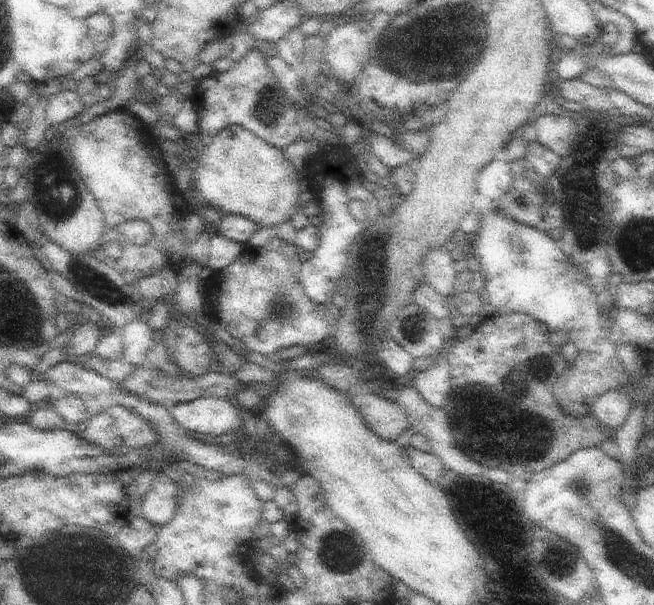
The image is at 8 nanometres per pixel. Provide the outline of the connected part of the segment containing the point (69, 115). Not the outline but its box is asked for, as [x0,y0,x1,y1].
[47,88,86,128]

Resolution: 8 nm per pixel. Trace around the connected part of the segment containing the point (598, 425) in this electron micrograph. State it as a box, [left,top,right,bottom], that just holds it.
[443,312,616,477]

